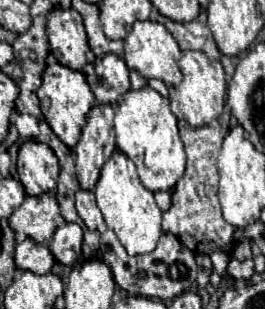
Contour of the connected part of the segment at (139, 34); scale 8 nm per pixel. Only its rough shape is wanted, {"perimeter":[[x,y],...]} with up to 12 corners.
{"perimeter":[[136,21],[124,61],[146,79],[178,85],[182,51],[158,21]]}

